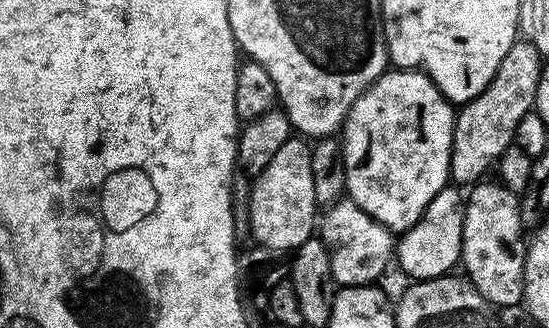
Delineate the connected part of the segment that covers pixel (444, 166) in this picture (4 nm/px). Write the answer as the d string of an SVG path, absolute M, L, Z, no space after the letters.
M391 68L384 72L379 79L371 86L367 87L366 92L353 104L353 108L347 114L347 121L343 123L341 131L341 141L344 152L345 176L347 177L346 193L350 201L356 202L366 214L373 216L388 230L392 232L402 232L418 225L423 219L431 202L437 195L449 185L451 176L451 149L455 140L455 115L456 107L447 101L440 90L433 84L433 80L422 70L401 70Z

